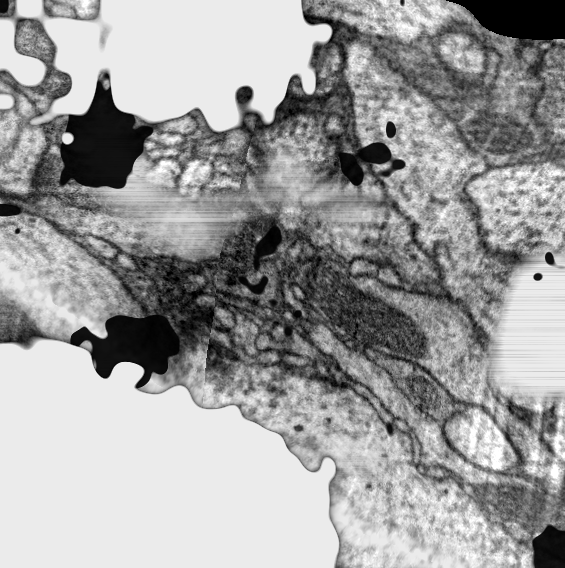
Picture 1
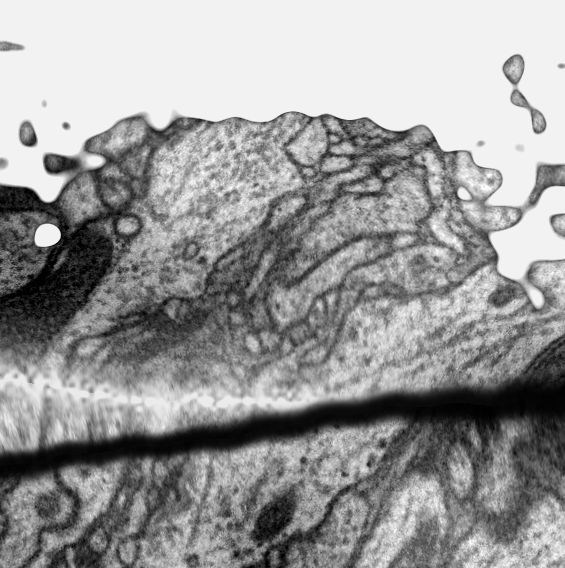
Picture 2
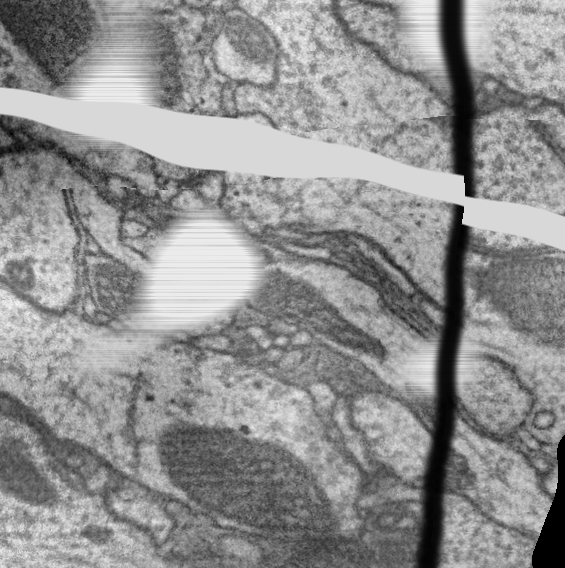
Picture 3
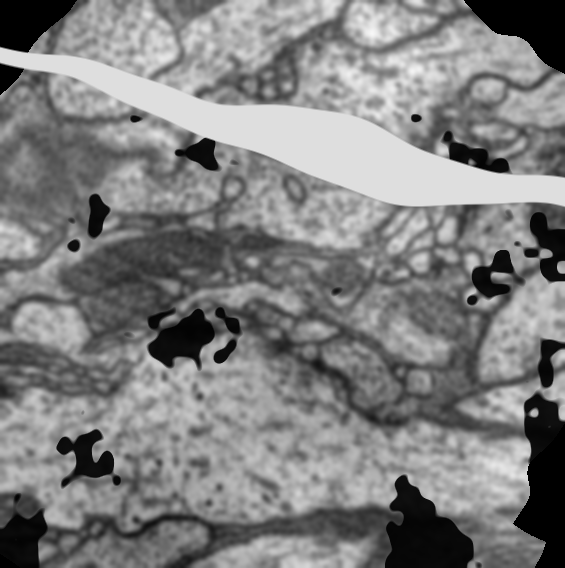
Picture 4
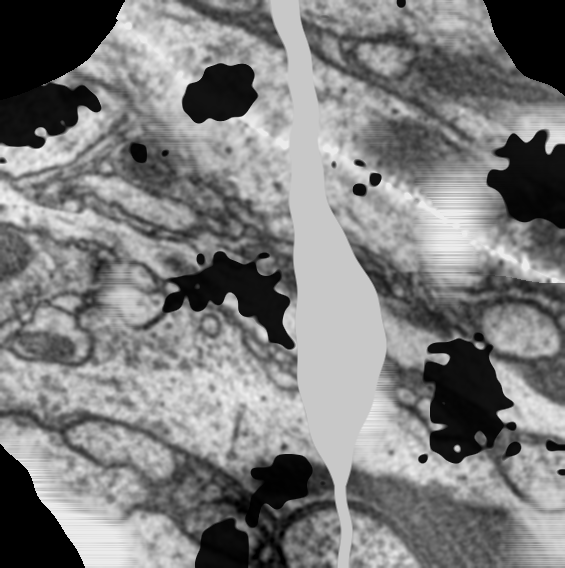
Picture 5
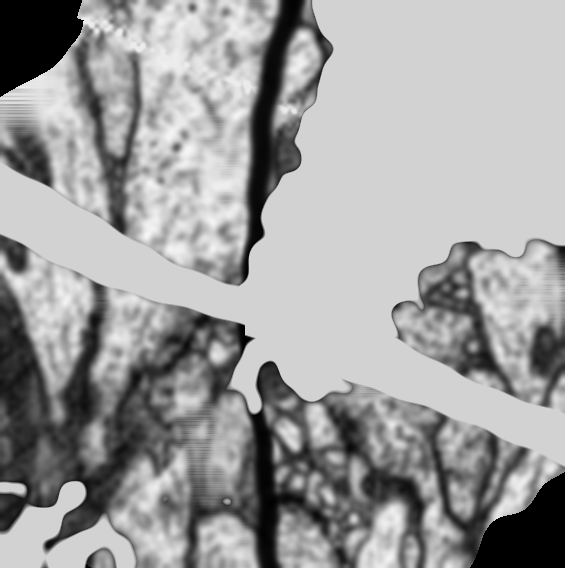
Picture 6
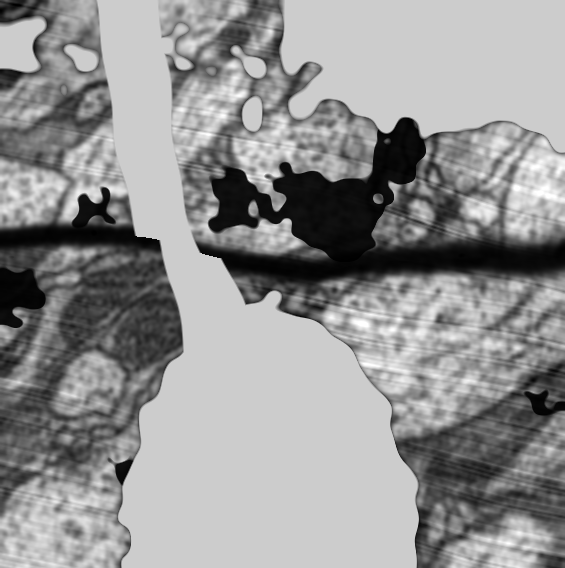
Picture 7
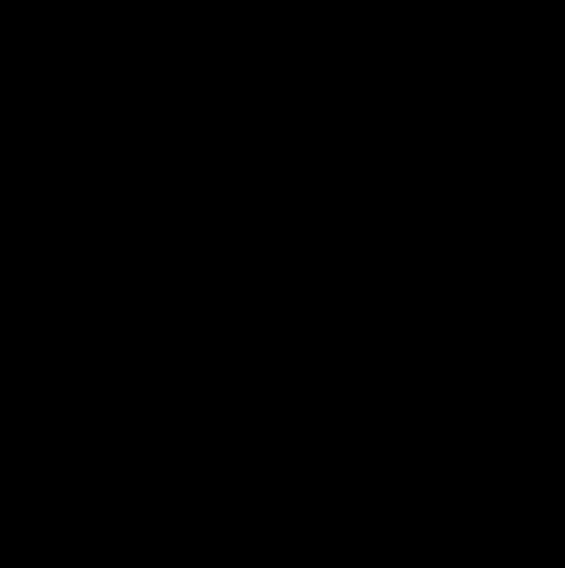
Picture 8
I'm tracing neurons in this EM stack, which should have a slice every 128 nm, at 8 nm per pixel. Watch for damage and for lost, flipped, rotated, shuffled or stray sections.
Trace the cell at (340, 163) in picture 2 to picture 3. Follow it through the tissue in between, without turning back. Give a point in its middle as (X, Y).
(189, 202)

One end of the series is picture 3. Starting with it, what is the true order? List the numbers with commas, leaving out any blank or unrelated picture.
3, 5, 2, 7, 4, 6, 1

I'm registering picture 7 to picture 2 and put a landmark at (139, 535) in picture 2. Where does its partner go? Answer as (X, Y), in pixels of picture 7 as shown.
(25, 494)

